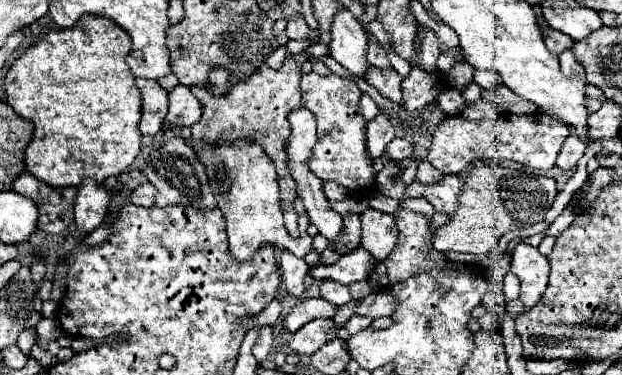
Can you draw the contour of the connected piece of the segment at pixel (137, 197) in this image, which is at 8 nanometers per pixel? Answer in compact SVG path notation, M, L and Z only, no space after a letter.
M143 183L127 195L127 201L133 205L139 205L139 207L153 207L155 193L157 193L157 189L151 183Z

